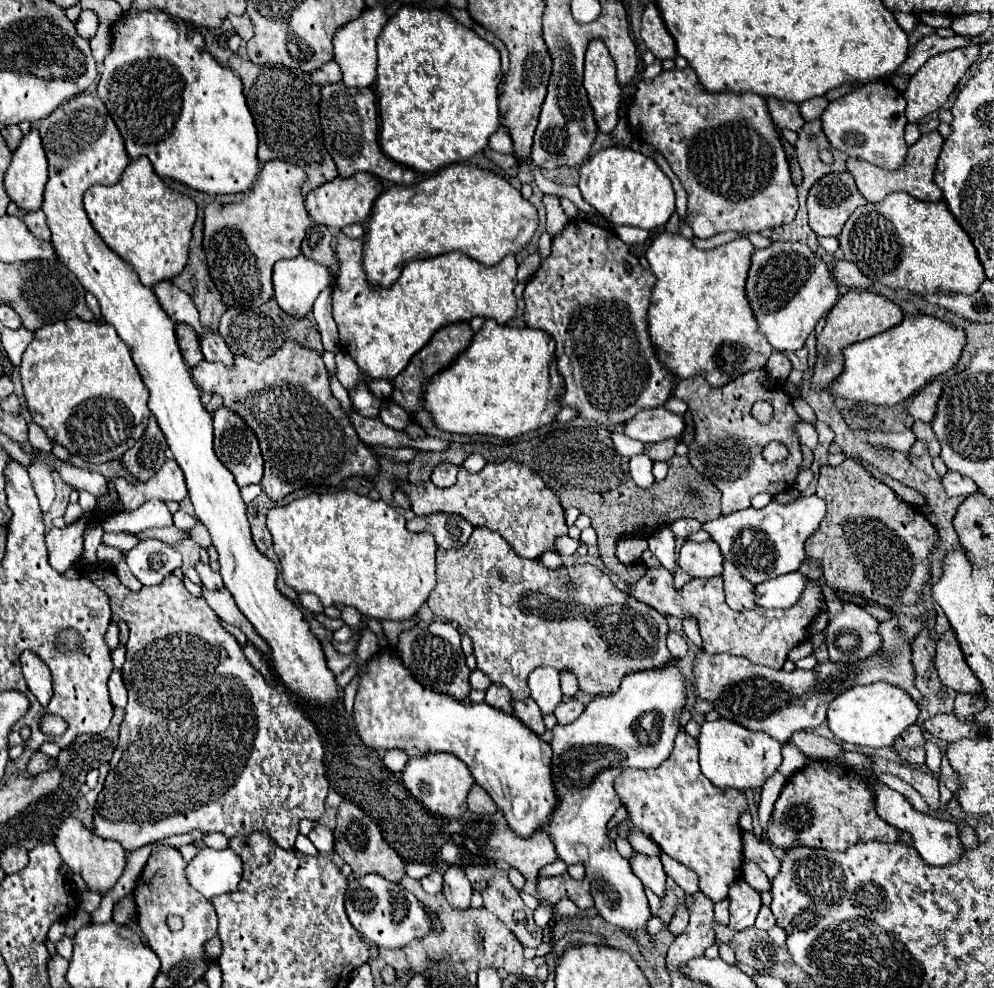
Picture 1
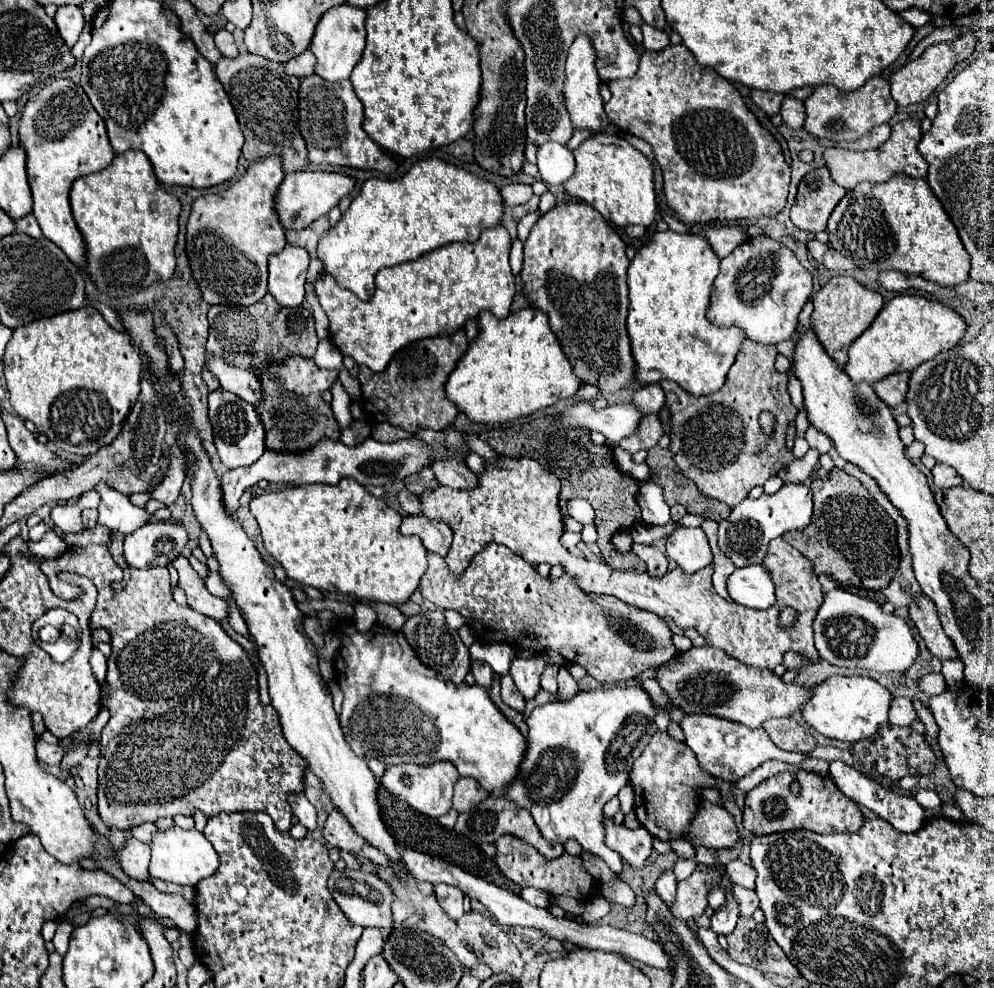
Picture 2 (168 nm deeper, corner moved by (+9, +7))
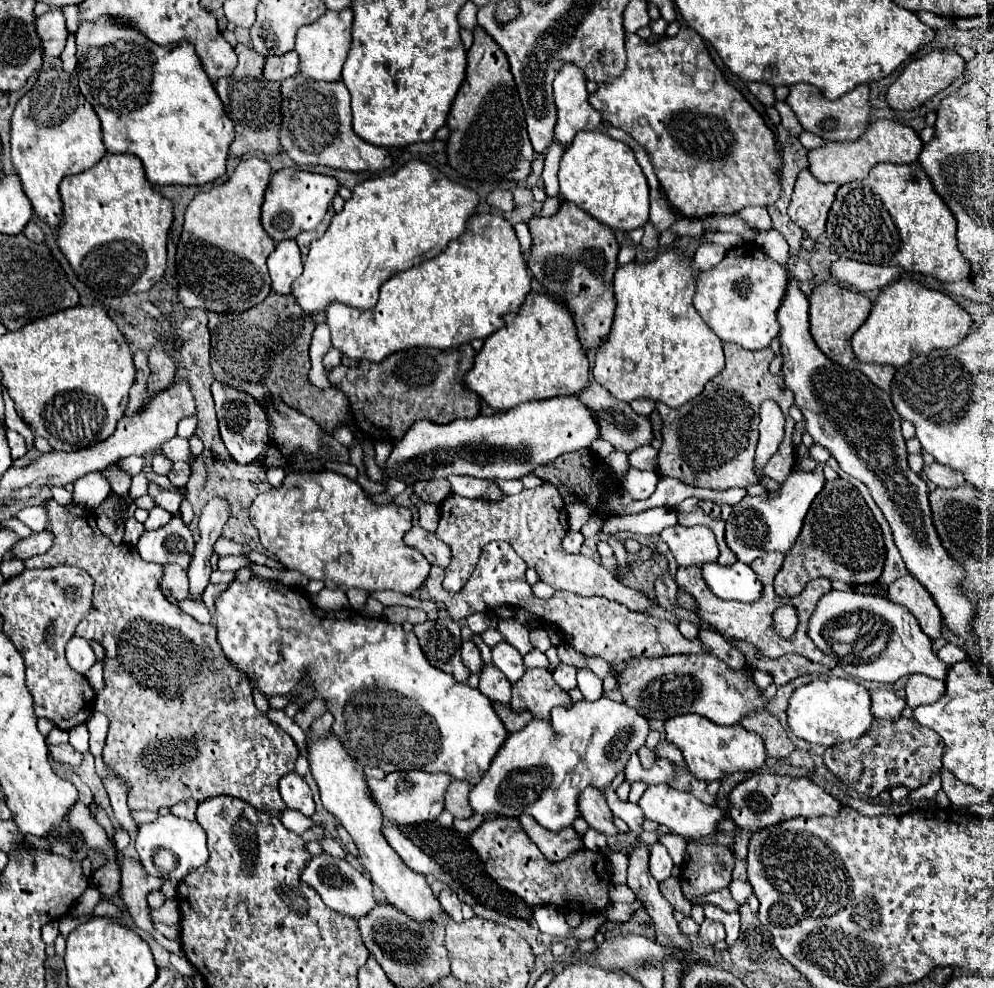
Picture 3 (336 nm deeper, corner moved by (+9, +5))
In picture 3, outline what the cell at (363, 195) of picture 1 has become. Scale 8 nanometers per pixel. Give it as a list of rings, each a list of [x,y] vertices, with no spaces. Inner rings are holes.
[[[281,169],[273,173],[271,183],[265,189],[265,199],[261,207],[261,225],[275,243],[283,239],[295,239],[301,231],[315,229],[327,213],[329,203],[337,195],[337,181],[319,173],[309,173],[301,169]]]

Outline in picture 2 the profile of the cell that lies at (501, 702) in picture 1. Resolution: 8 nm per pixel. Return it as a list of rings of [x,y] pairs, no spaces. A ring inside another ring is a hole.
[[[475,661],[473,665],[471,665],[471,673],[475,675],[475,681],[477,681],[477,685],[481,685],[481,687],[491,687],[493,685],[493,669],[489,669],[489,665],[485,665],[483,661]]]

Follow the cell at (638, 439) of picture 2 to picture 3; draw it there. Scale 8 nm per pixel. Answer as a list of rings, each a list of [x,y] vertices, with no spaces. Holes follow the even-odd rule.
[[[589,383],[581,393],[579,393],[579,401],[589,407],[589,411],[593,411],[595,415],[595,421],[599,425],[599,431],[601,431],[601,439],[609,441],[617,451],[625,451],[625,453],[631,453],[633,449],[641,447],[641,445],[649,445],[653,441],[653,429],[651,429],[651,423],[647,417],[641,417],[637,415],[629,403],[625,401],[617,401],[607,389],[603,389],[599,383]]]

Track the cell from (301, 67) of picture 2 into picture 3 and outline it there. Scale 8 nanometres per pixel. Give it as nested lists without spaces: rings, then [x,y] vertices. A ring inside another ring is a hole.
[[[287,51],[285,55],[269,55],[265,59],[265,79],[281,81],[299,73],[299,57],[295,51]]]

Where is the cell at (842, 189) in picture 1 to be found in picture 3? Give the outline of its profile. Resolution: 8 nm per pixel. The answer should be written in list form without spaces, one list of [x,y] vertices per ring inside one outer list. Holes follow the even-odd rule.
[[[803,169],[797,175],[793,199],[789,205],[789,217],[801,229],[807,231],[809,239],[817,239],[825,231],[825,221],[829,207],[835,199],[839,185],[817,181],[809,169]]]

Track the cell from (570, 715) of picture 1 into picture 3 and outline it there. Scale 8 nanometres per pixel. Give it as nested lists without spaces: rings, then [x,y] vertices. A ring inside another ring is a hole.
[[[559,663],[553,671],[553,679],[557,681],[559,687],[563,687],[565,691],[571,691],[577,687],[577,681],[575,681],[575,673],[577,673],[577,667],[573,665],[565,665],[565,663]]]

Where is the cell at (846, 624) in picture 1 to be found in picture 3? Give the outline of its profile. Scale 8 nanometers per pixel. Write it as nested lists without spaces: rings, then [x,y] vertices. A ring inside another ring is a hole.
[[[829,591],[815,605],[815,611],[809,617],[807,635],[825,655],[835,657],[851,677],[865,681],[895,683],[897,679],[913,673],[933,679],[945,679],[947,675],[947,665],[933,653],[933,641],[923,635],[911,611],[887,597]],[[845,631],[849,631],[849,637],[853,635],[853,639],[841,639]]]

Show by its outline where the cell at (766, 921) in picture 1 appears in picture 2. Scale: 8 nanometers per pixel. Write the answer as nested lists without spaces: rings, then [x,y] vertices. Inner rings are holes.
[[[735,885],[733,893],[735,893],[735,899],[741,905],[741,915],[751,917],[759,909],[759,897],[757,897],[757,893],[753,889],[745,889],[741,885]]]

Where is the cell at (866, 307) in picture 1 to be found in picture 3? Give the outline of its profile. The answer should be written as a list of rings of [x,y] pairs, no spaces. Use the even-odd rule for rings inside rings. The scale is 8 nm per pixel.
[[[821,283],[813,289],[809,297],[811,309],[809,309],[809,323],[811,323],[811,337],[815,345],[835,363],[839,365],[849,365],[855,359],[853,347],[851,347],[851,337],[853,333],[865,323],[869,311],[871,311],[871,301],[857,291],[851,291],[847,287],[841,287],[837,283]]]

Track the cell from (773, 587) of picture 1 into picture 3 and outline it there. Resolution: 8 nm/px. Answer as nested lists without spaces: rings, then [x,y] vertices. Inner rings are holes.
[[[717,561],[701,565],[703,579],[709,589],[721,599],[737,599],[743,603],[753,603],[761,597],[763,585],[753,573],[753,569],[741,561],[723,567]]]

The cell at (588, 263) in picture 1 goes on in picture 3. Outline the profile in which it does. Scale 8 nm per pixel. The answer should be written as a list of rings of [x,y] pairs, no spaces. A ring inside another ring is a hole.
[[[563,201],[557,215],[549,219],[533,217],[529,229],[533,235],[529,271],[551,297],[563,301],[573,311],[577,335],[593,351],[605,341],[615,311],[613,275],[617,271],[619,245],[613,231],[569,201]]]

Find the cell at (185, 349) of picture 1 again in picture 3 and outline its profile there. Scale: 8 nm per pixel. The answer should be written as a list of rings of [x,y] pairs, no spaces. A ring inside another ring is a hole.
[[[151,349],[147,357],[151,365],[151,375],[147,379],[147,391],[153,395],[155,391],[161,391],[173,383],[175,363],[165,351],[159,351],[159,349]]]

